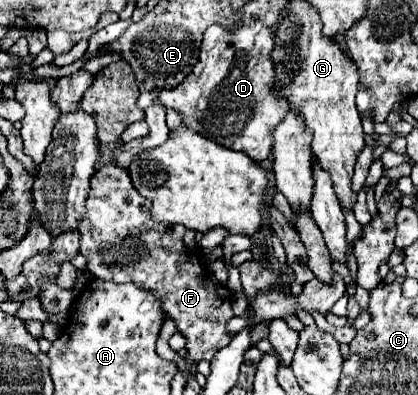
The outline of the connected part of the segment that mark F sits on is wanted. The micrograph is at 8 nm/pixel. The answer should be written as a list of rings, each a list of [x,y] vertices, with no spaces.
[[[114,163],[104,165],[98,169],[90,179],[90,191],[86,199],[86,215],[82,217],[82,223],[78,225],[80,231],[80,253],[88,261],[88,271],[102,279],[102,281],[114,281],[114,283],[134,283],[150,293],[154,293],[162,301],[162,309],[168,313],[170,319],[174,319],[178,331],[188,339],[188,359],[192,361],[212,361],[214,353],[230,343],[230,335],[226,333],[226,321],[232,317],[232,293],[228,287],[214,285],[208,277],[204,257],[198,253],[198,245],[194,241],[194,231],[182,227],[182,225],[166,225],[156,223],[150,215],[150,203],[146,197],[138,195],[136,187],[132,185],[132,179],[124,167],[118,167]]]

